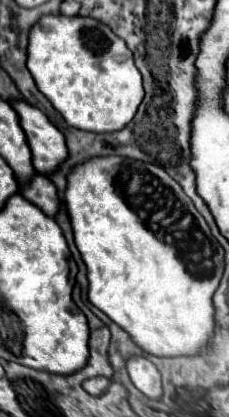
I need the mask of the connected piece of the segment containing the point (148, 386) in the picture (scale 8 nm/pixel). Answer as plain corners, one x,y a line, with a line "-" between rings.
135,356
127,360
127,372
133,380
133,384
151,400
161,400
163,398
163,384
161,384
161,374
149,362
149,358

